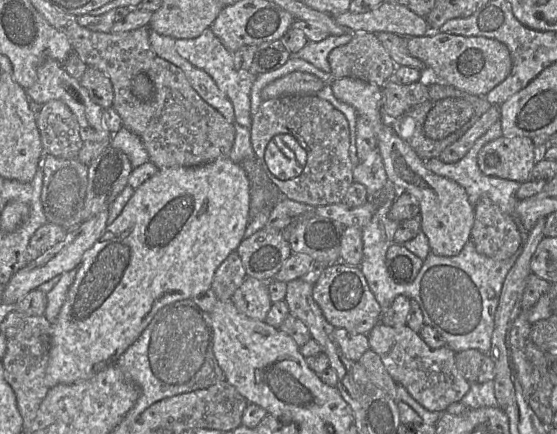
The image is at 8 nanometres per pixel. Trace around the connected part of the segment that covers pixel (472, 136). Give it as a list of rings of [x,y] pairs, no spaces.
[[[492,105],[458,140],[446,147],[438,156],[444,163],[455,163],[462,159],[475,142],[500,119],[500,107]]]

